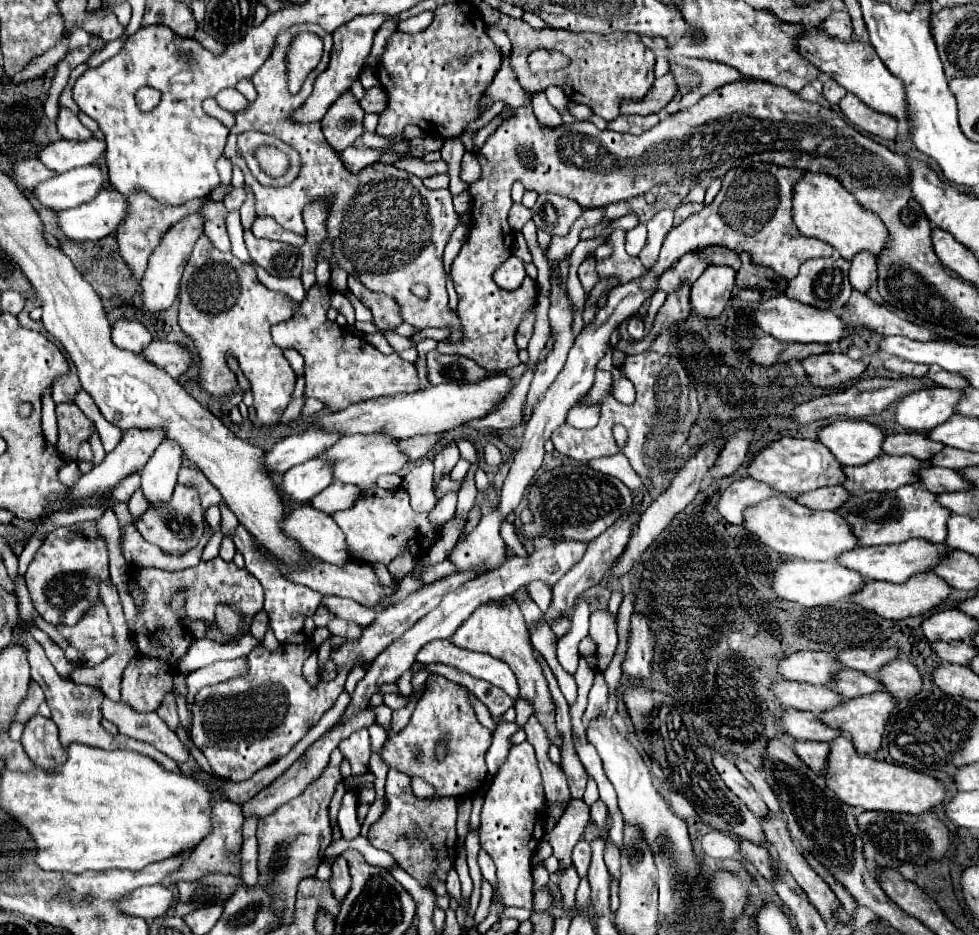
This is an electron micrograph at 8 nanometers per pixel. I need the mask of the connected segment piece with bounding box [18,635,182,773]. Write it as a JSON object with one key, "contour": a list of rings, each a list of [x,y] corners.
{"contour":[[[22,635],[18,637],[20,641],[28,641],[28,649],[30,649],[30,667],[32,667],[32,679],[44,689],[46,693],[46,703],[52,711],[52,719],[54,723],[58,725],[60,729],[60,742],[64,747],[68,743],[84,743],[84,745],[92,745],[92,747],[100,747],[100,749],[117,750],[124,749],[126,751],[136,751],[140,755],[146,755],[150,759],[154,759],[156,763],[160,763],[164,769],[168,767],[168,771],[174,771],[174,773],[182,773],[178,763],[172,761],[170,757],[166,757],[164,753],[156,751],[152,745],[148,743],[140,743],[136,739],[126,737],[124,735],[108,735],[102,727],[100,727],[100,721],[102,721],[102,711],[100,711],[100,705],[102,705],[102,699],[104,699],[104,693],[98,689],[98,687],[92,687],[92,685],[78,685],[78,683],[72,683],[72,681],[64,681],[52,667],[52,663],[48,661],[42,645],[38,641],[34,641],[32,637],[28,635]]]}

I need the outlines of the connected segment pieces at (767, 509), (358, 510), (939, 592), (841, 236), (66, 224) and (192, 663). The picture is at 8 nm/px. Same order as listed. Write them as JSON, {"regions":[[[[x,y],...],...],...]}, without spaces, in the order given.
{"regions":[[[[784,495],[772,497],[744,511],[742,525],[750,533],[758,535],[764,545],[772,547],[774,551],[790,559],[794,557],[794,559],[804,559],[804,561],[834,561],[836,557],[840,557],[840,553],[852,551],[860,543],[850,523],[840,513],[808,509],[806,505],[800,505],[794,499],[788,499]]],[[[378,485],[362,491],[362,495],[356,499],[356,503],[350,509],[338,511],[332,515],[332,519],[338,523],[338,527],[346,535],[348,555],[354,561],[366,561],[366,563],[382,563],[388,565],[394,557],[398,557],[404,551],[410,551],[412,543],[420,537],[420,527],[424,523],[424,539],[426,539],[426,551],[434,545],[436,535],[442,531],[442,525],[428,521],[430,513],[418,513],[410,505],[410,495],[404,487],[398,487],[394,491],[380,489]]],[[[924,573],[924,575],[914,575],[912,579],[908,579],[908,583],[900,583],[900,585],[888,583],[888,581],[868,581],[868,587],[864,587],[864,591],[860,591],[860,595],[854,595],[852,599],[854,599],[854,603],[862,605],[868,611],[878,613],[880,617],[906,619],[906,617],[930,613],[940,603],[944,603],[952,591],[954,591],[952,585],[946,583],[944,579],[940,579],[938,575]]],[[[808,171],[796,183],[794,223],[804,237],[814,237],[824,243],[830,243],[846,261],[852,261],[852,257],[860,251],[870,251],[872,255],[880,255],[884,247],[888,247],[890,243],[890,235],[882,219],[876,219],[876,213],[864,209],[838,179],[824,173]]],[[[102,189],[92,201],[72,209],[54,211],[54,217],[58,229],[66,237],[74,241],[96,241],[116,233],[120,219],[124,219],[124,195]]],[[[240,637],[230,643],[216,643],[210,639],[202,639],[195,642],[189,651],[184,655],[184,659],[178,663],[178,673],[186,675],[188,671],[214,663],[214,661],[228,661],[228,659],[238,659],[244,657],[256,647],[258,641],[254,637]]]]}

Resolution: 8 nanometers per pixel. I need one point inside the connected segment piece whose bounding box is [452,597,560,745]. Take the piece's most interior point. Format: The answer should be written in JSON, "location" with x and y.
{"location":[497,627]}

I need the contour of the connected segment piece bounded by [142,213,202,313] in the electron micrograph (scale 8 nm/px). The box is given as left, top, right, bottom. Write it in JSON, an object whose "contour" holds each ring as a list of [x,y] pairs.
{"contour":[[[198,213],[186,215],[180,223],[172,225],[166,231],[164,239],[160,241],[156,251],[150,255],[148,269],[142,277],[142,311],[144,313],[160,313],[160,311],[166,311],[174,303],[174,299],[178,297],[178,285],[180,285],[184,265],[200,235],[202,235],[202,217]]]}

